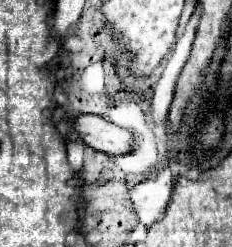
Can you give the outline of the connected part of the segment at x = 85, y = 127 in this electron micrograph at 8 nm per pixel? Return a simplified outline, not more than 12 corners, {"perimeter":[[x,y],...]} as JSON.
{"perimeter":[[97,115],[73,117],[79,137],[95,151],[119,155],[133,147],[127,129]]}

